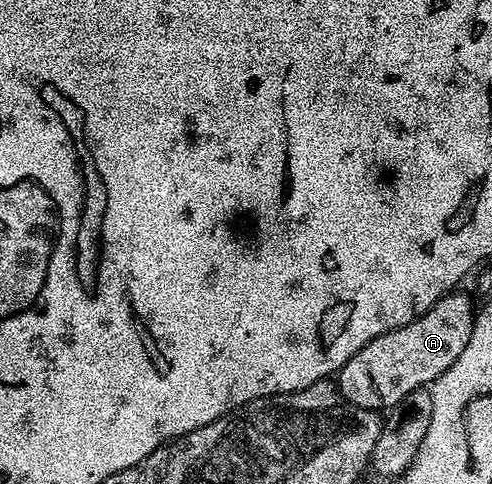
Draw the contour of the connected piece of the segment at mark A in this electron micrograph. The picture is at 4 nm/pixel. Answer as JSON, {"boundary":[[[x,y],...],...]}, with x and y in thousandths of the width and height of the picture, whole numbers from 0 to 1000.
{"boundary":[[[925,597],[894,614],[878,638],[846,655],[829,671],[780,688],[724,738],[709,742],[683,777],[683,798],[709,839],[738,841],[770,853],[791,851],[829,812],[872,802],[943,729],[951,696],[959,696],[967,626],[939,597]]]}

